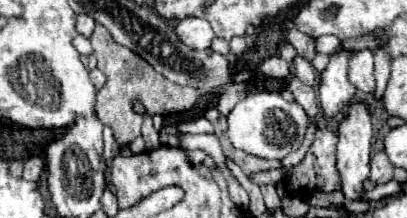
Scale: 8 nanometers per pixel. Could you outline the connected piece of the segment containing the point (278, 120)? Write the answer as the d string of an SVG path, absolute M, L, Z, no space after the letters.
M262 91L248 95L242 99L228 115L228 137L230 143L250 155L256 155L260 159L278 159L282 161L288 153L296 151L302 145L304 133L312 121L308 119L302 105L296 101L286 101L276 91Z

